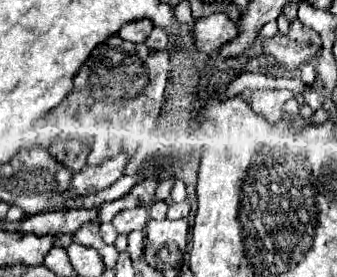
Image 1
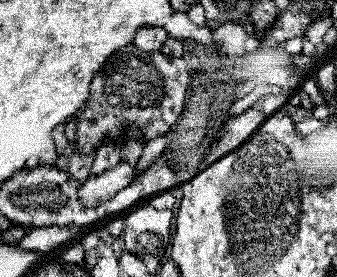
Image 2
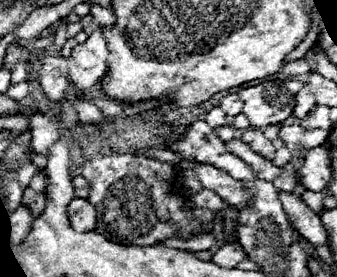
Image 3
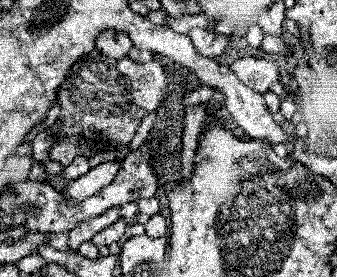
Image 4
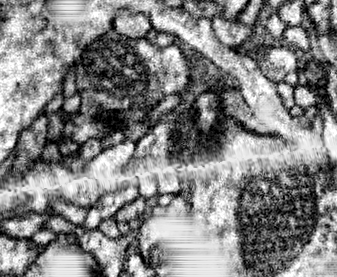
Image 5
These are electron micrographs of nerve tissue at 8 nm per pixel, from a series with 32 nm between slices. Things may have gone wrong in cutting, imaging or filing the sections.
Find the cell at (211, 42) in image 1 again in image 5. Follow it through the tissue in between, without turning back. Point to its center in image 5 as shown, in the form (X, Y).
(233, 33)

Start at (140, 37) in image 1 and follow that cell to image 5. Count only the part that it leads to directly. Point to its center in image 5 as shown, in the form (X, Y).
(130, 24)

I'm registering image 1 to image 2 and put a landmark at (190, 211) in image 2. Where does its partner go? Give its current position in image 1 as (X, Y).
(205, 219)

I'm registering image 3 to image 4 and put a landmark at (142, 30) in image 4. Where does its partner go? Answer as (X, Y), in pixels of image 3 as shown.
(57, 196)

